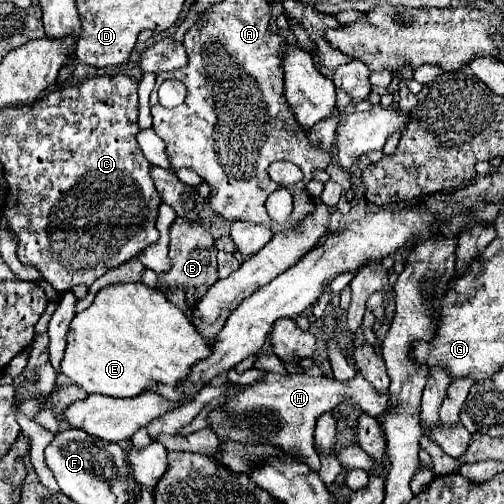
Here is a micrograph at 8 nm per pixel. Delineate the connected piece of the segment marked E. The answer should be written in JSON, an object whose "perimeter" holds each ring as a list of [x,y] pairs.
{"perimeter":[[[142,282],[112,284],[102,288],[94,302],[70,322],[66,334],[66,354],[60,362],[60,372],[68,376],[76,386],[84,388],[88,394],[104,394],[116,398],[132,398],[148,388],[156,388],[168,400],[178,400],[176,382],[184,380],[190,366],[210,354],[210,346],[200,338],[190,318],[180,312],[172,302],[166,300],[156,288],[148,288]]]}

